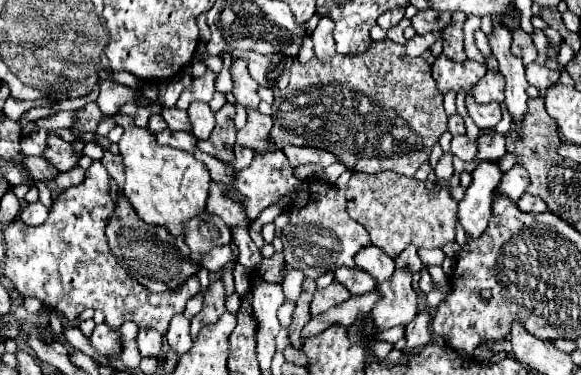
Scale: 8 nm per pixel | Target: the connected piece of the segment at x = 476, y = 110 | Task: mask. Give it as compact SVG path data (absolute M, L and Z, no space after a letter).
M469 94L465 98L465 106L467 106L467 114L473 118L477 128L493 128L501 120L501 106L497 102L477 104L473 94Z

